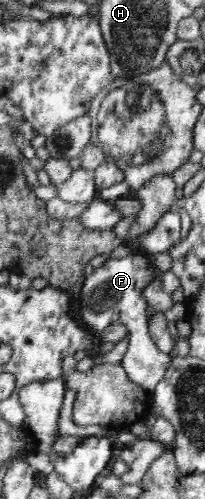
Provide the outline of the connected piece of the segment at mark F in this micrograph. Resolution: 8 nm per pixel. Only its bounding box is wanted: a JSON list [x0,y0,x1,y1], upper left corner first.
[81,254,173,393]

